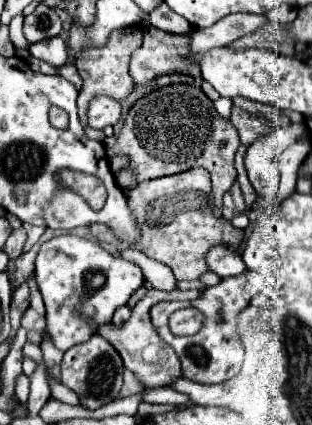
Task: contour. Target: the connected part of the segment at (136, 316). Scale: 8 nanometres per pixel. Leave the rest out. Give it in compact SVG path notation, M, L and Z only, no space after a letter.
M151 288L131 310L131 318L119 326L115 326L113 322L109 324L101 324L95 328L95 334L103 336L105 340L109 340L115 350L121 354L125 368L129 368L131 372L137 374L137 378L147 386L147 388L159 388L159 386L169 386L173 378L181 376L181 366L179 366L179 358L175 356L175 350L167 344L161 342L161 338L157 338L157 330L153 330L153 324L149 322L149 308L153 308L157 302L161 300L193 300L199 296L199 290L189 290L189 292L181 292L181 290L171 290L171 292L163 292L163 290L155 290Z

